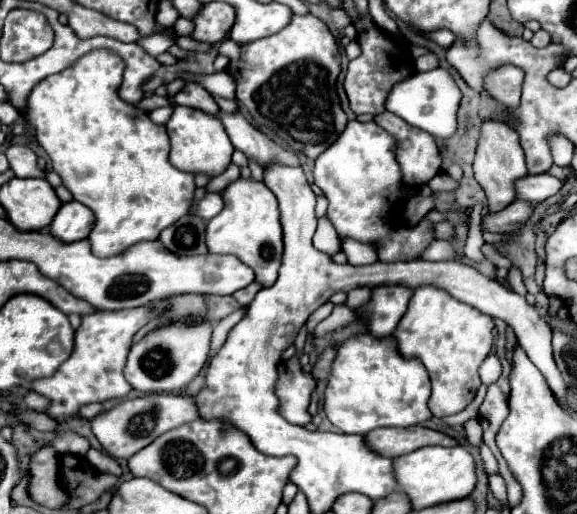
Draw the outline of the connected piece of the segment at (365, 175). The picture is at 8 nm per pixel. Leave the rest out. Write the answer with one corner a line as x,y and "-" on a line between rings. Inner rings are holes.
348,122
340,138
326,148
314,164
314,184
328,198
326,218
336,228
340,240
354,238
372,244
378,250
380,262
412,262
434,240
434,224
422,218
416,226
396,226
396,214
402,208
402,172
396,162
398,140
384,132
376,122
-
360,236
364,236
360,240
-
388,252
388,254
384,254
-
404,252
404,254
394,254

